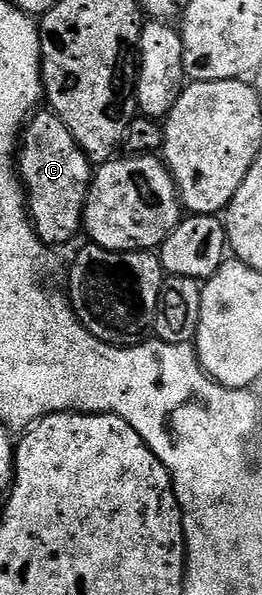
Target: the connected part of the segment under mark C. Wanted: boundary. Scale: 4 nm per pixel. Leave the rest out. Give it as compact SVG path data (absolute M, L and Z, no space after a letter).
M37 112L32 115L18 147L18 173L24 183L32 227L45 246L64 246L76 233L81 233L94 166L57 114Z

